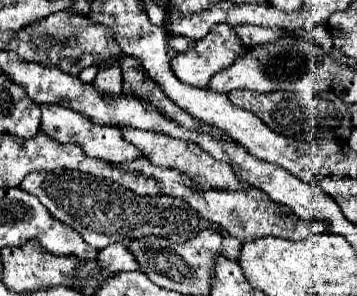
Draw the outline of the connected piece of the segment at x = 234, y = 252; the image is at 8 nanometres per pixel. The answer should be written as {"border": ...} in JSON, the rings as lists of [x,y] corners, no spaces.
{"border":[[[227,234],[227,238],[223,238],[223,248],[221,248],[221,254],[227,256],[227,260],[239,260],[239,252],[241,252],[241,242],[237,238],[231,238]]]}

